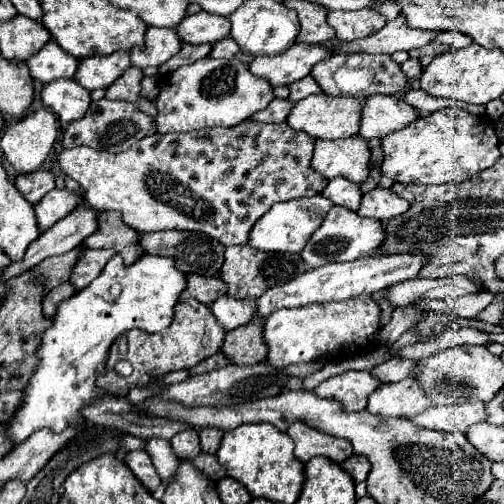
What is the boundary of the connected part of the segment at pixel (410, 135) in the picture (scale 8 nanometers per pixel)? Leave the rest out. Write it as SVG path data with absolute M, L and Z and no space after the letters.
M455 106L437 110L401 130L389 132L381 140L381 148L385 154L381 172L393 182L401 184L459 184L469 176L493 166L501 156L495 130L479 116Z

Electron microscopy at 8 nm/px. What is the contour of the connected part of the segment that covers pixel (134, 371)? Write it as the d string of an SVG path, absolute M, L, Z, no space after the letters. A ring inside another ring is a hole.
M193 298L181 300L175 306L171 324L163 332L149 334L143 330L129 330L121 334L109 350L109 360L105 366L107 372L97 378L97 384L99 388L105 388L109 394L127 396L129 388L133 386L147 386L147 382L155 376L163 376L167 372L181 368L193 368L201 360L217 354L219 346L223 344L223 338L225 330L217 324L217 320L213 318L205 304ZM117 364L123 364L129 372L127 374L117 372Z

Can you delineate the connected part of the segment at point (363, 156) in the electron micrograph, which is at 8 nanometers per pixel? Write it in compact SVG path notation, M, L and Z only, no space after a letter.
M361 136L343 140L315 140L311 168L325 178L343 176L361 184L369 174L369 146Z

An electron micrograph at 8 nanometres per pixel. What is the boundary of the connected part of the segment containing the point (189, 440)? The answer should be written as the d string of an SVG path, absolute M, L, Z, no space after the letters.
M195 430L179 432L177 436L171 438L171 448L173 448L177 458L193 460L193 456L197 456L201 452L201 448L199 448L199 434Z

